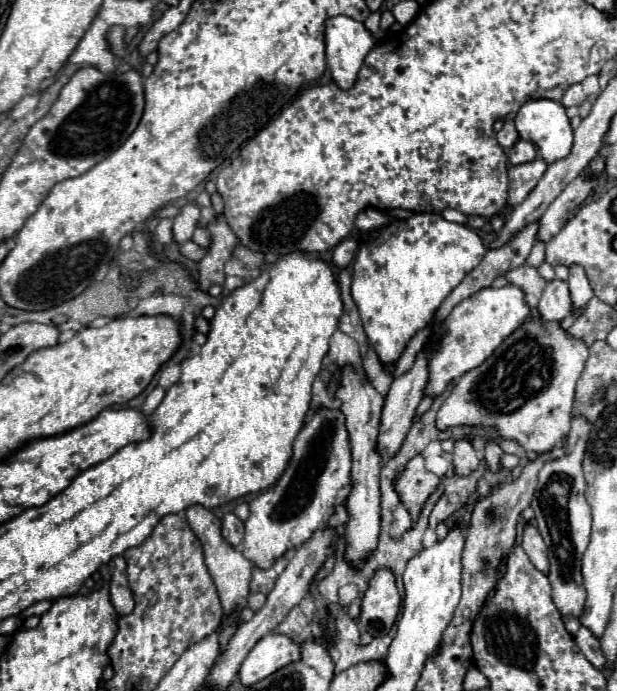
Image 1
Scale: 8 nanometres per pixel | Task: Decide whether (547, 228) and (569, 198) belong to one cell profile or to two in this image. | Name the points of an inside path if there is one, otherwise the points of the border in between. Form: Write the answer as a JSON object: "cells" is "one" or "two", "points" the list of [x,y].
{"cells":"one","points":[[557,212]]}

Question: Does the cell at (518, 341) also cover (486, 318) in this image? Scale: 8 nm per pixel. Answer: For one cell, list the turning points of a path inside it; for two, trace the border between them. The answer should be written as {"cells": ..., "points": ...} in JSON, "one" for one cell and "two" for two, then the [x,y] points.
{"cells":"two","points":[[454,383],[463,374],[469,372],[469,370],[481,366],[503,343],[505,338],[508,338],[526,322],[526,319],[530,318]]}

